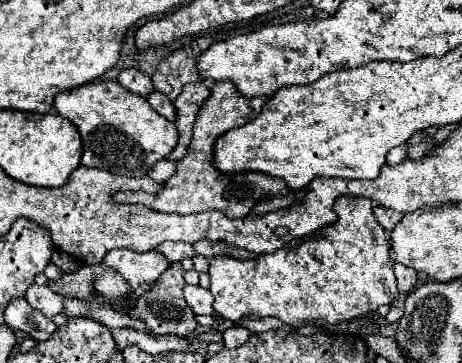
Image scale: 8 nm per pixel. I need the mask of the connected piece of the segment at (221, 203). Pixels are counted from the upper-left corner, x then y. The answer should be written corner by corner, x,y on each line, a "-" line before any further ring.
217,82
213,88
211,88
211,94
209,94
209,98
203,102
203,106
199,108
199,112
197,112
197,120
195,120
195,126
193,126
193,142
191,142
191,146
189,146
189,152
181,158
181,160
177,160
177,170
175,170
175,174
169,178
169,180
165,180
163,182
163,190
161,192
157,192
157,194
147,194
147,192
117,192
115,196
113,196
113,200
115,202
129,202
129,204
133,204
133,202
141,202
141,204
145,204
149,210
155,210
155,212
165,212
165,214
189,214
189,212
203,212
203,210
221,210
225,216
229,216
229,218
243,218
243,216
247,216
249,214
249,210
263,198
263,196
281,196
281,194
287,194
287,186
285,186
285,182
281,182
279,178
269,178
269,176
265,176
265,174
243,174
243,176
219,176
219,172
213,168
213,144
215,144
215,140
223,134
223,132
227,132
227,130
231,130
233,126
241,126
241,124
245,124
247,120
253,120
259,112
261,112
261,108
263,108
263,104
265,104
265,100
269,100
269,96
263,96
263,98
253,98
251,102
245,98
245,96
241,96
239,92
237,92
237,88
231,84
231,82

